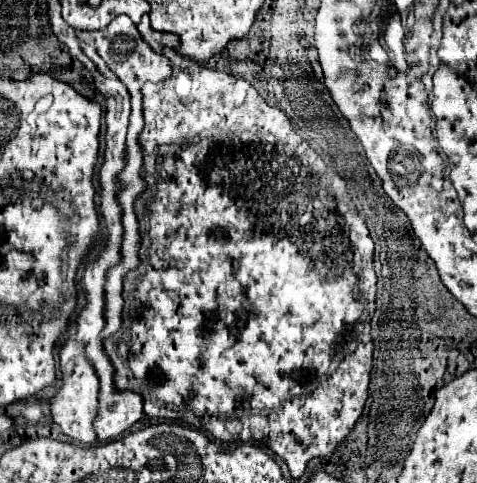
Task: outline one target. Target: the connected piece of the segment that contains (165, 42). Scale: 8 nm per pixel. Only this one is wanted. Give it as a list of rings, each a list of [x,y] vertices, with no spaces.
[[[142,15],[142,21],[138,23],[138,33],[140,33],[140,37],[152,47],[152,51],[156,51],[156,53],[162,53],[164,47],[174,47],[174,45],[178,45],[178,37],[176,37],[176,35],[152,31],[150,21],[148,21],[148,15]]]

